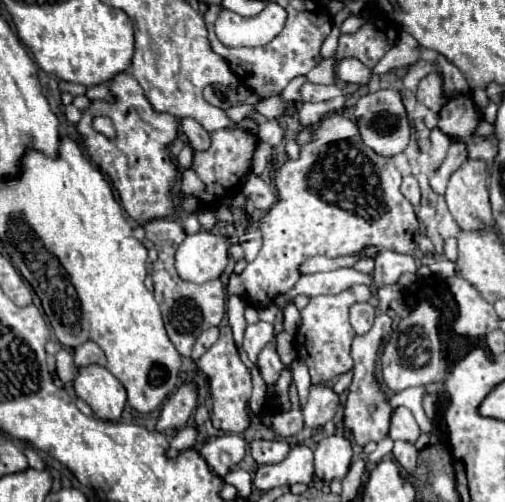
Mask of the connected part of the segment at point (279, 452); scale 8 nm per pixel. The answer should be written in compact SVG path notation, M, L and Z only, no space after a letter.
M252 441L250 451L258 465L274 465L282 463L290 453L292 445L288 441Z

